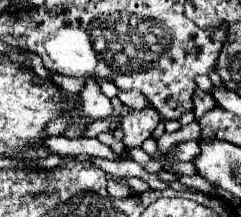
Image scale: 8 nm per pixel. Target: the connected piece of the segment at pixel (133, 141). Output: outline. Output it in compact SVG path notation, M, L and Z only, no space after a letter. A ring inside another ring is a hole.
M152 107L144 109L144 111L132 111L130 115L124 115L122 125L120 125L120 129L124 133L124 139L122 139L124 147L128 151L134 149L134 147L140 147L152 135L158 121L160 121L160 115Z

